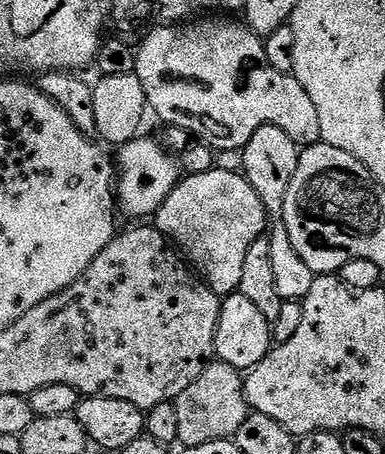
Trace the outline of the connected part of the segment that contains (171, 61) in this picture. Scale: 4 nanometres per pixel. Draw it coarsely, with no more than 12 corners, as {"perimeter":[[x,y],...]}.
{"perimeter":[[241,22],[150,32],[151,112],[213,150],[321,142],[306,89]]}

